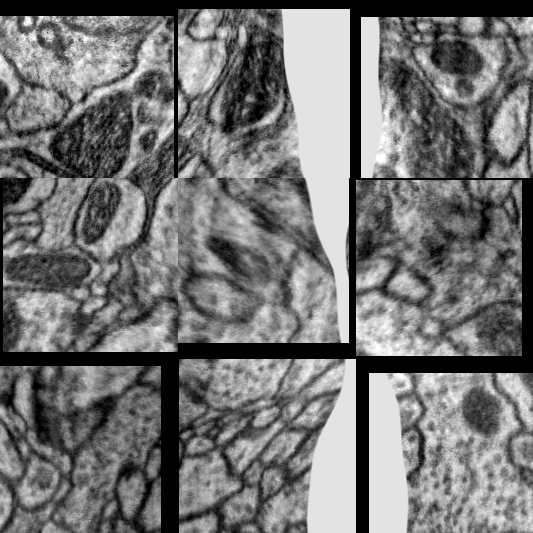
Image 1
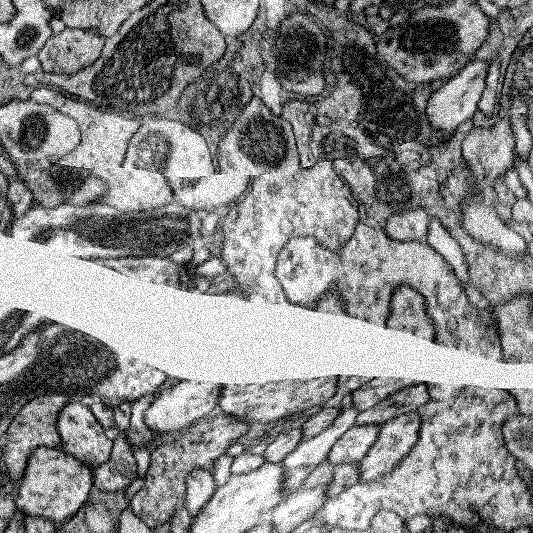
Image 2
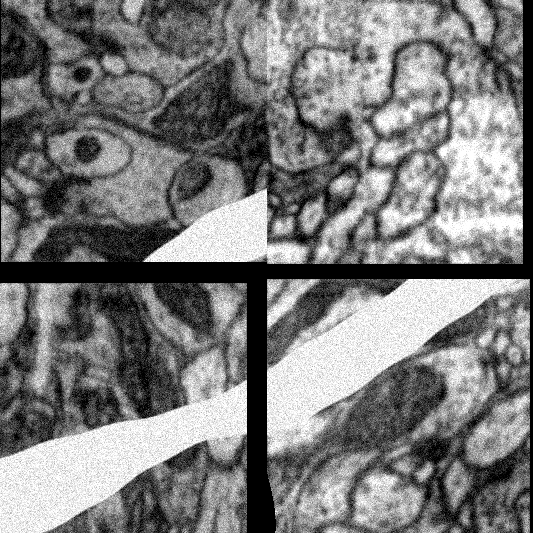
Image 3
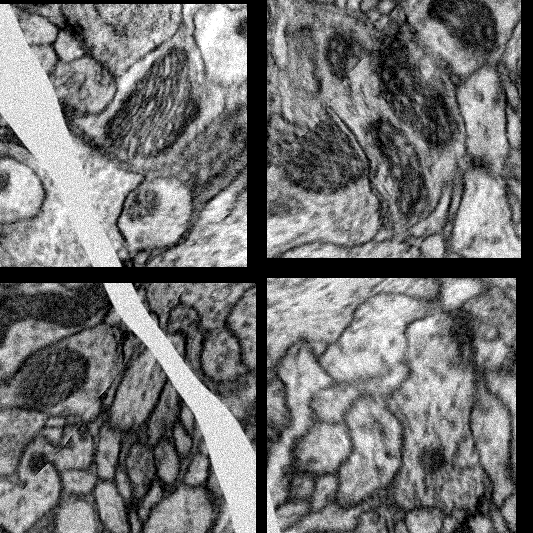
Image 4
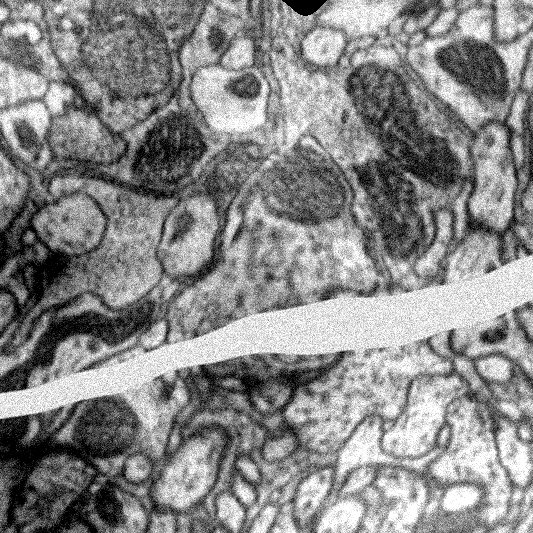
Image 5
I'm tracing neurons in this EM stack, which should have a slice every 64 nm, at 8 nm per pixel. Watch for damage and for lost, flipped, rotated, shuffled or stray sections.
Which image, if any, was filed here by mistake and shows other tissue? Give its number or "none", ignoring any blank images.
none

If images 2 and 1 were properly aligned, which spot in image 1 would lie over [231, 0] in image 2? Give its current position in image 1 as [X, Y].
[202, 65]

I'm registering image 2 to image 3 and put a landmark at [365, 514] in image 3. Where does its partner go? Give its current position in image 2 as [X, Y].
[72, 444]

